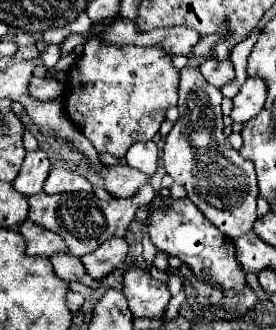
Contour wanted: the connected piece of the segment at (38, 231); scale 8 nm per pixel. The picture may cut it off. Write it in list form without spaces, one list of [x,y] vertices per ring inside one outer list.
[[[31,219],[23,221],[17,229],[27,241],[27,255],[45,255],[45,257],[49,257],[55,251],[67,251],[63,239],[57,233],[41,229],[41,225],[33,223]]]

